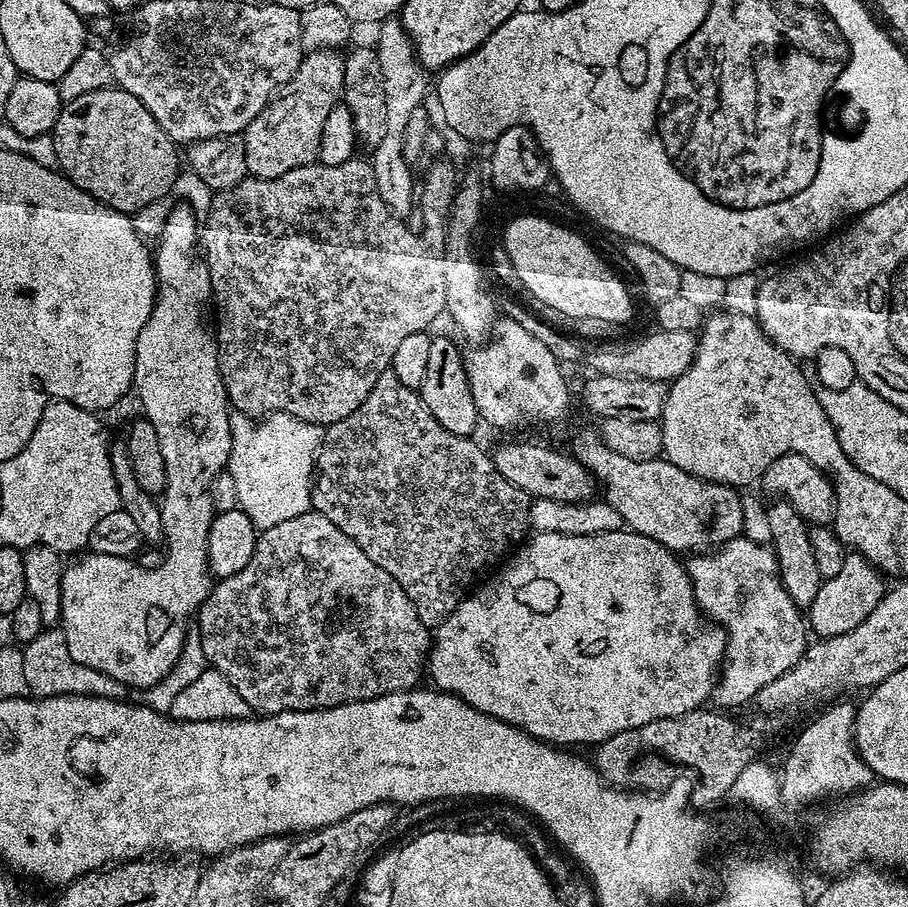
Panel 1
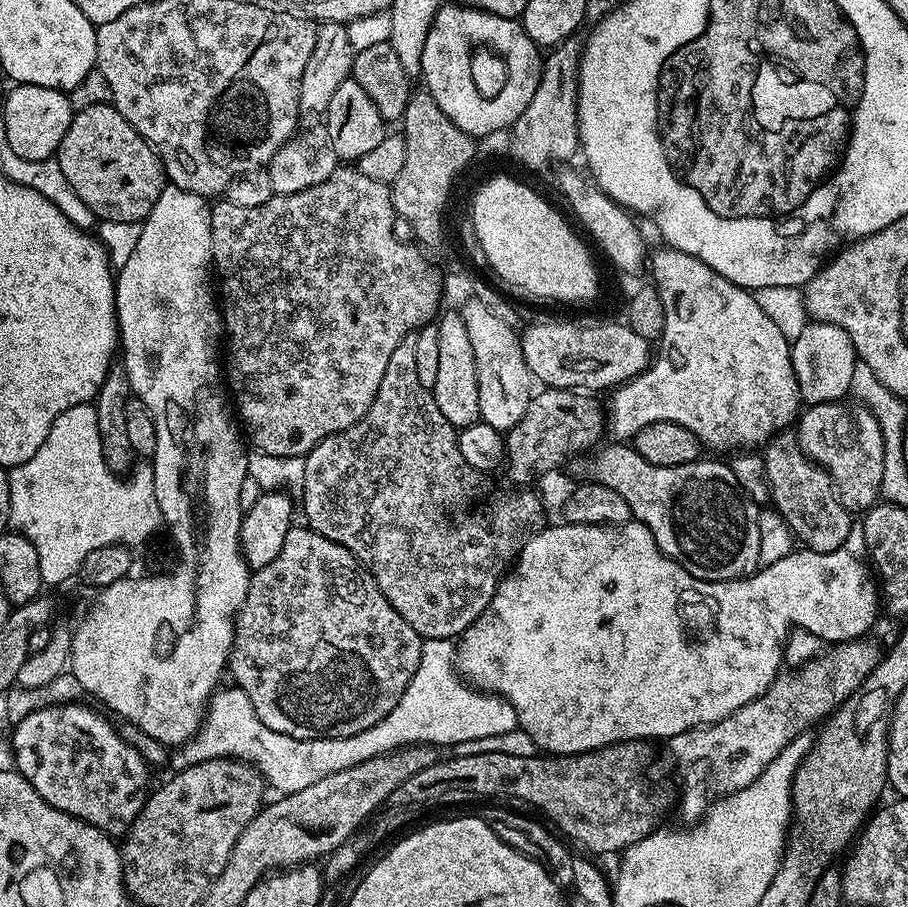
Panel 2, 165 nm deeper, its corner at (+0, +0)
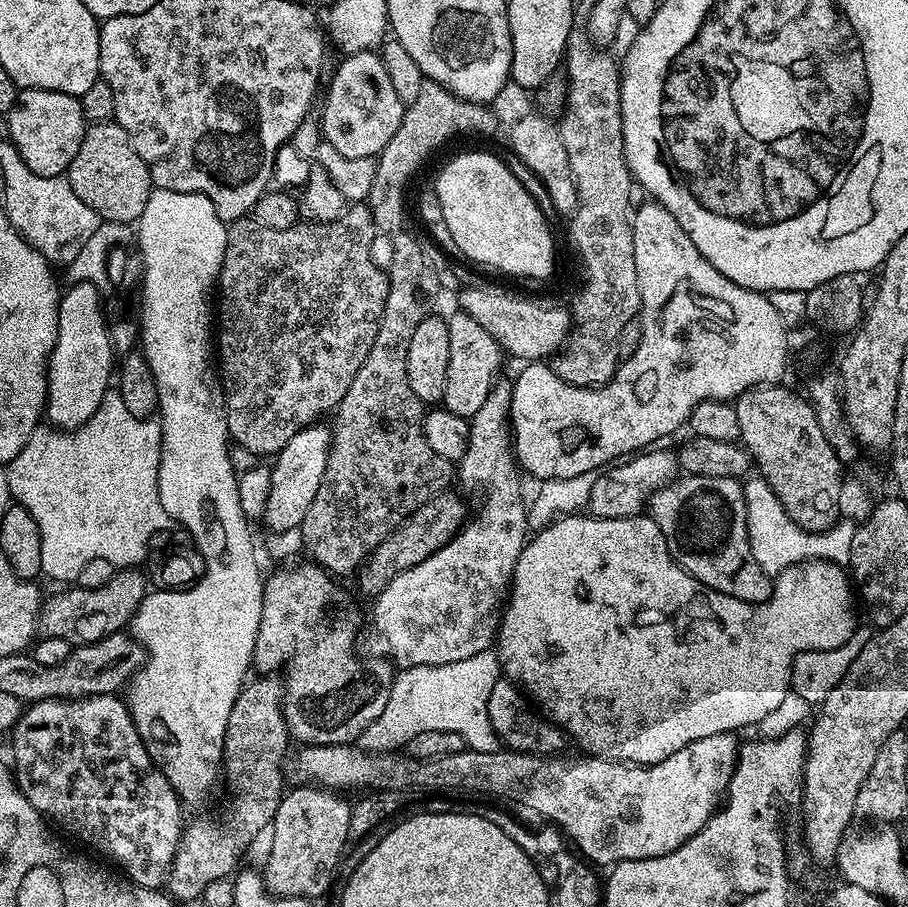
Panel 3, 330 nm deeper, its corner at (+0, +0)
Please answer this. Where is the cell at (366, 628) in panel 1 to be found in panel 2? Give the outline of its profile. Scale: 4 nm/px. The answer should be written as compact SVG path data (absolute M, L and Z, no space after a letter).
M307 526L292 527L286 534L286 542L282 542L282 550L278 558L274 558L274 562L266 566L255 569L249 575L246 598L239 612L236 613L234 623L236 633L232 639L232 649L228 655L226 668L230 676L232 672L233 678L236 679L233 680L235 687L241 688L246 698L254 702L254 710L258 718L266 726L270 726L270 730L278 730L278 734L290 734L290 738L299 740L346 738L350 734L362 734L362 730L370 730L370 726L382 722L382 718L386 718L386 714L390 714L390 710L398 706L398 698L402 698L410 678L414 678L414 670L418 670L424 645L424 640L416 633L414 626L410 626L410 622L406 622L406 618L402 618L402 614L398 614L398 610L390 606L386 594L382 594L378 582L374 582L374 578L364 569L360 559L350 554L346 546L338 546L338 542L330 542L330 538L318 534Z

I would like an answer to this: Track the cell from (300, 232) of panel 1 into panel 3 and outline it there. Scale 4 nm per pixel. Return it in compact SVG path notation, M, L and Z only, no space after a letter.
M364 202L353 203L344 209L340 219L328 223L298 222L289 228L270 230L270 226L245 218L231 221L227 230L226 254L222 258L218 281L218 372L222 377L224 407L228 410L228 435L235 447L244 448L259 458L272 458L282 450L282 446L286 446L286 442L290 442L290 438L294 438L294 434L323 421L327 412L328 415L335 413L342 398L346 398L346 390L350 390L354 374L362 370L362 362L366 362L366 354L370 354L370 346L374 346L374 337L378 335L378 324L382 322L386 306L388 274L372 261L371 246L377 230L372 211Z

